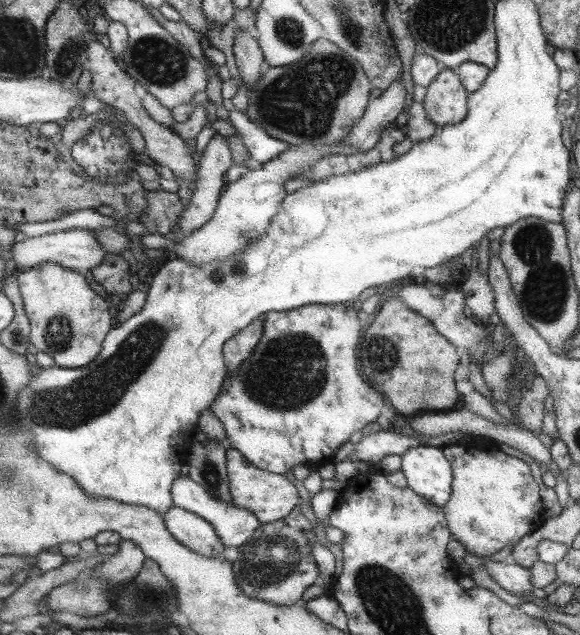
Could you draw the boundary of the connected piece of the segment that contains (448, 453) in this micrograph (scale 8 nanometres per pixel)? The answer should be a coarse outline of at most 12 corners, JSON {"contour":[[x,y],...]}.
{"contour":[[444,445],[452,539],[491,556],[543,522],[528,465]]}

